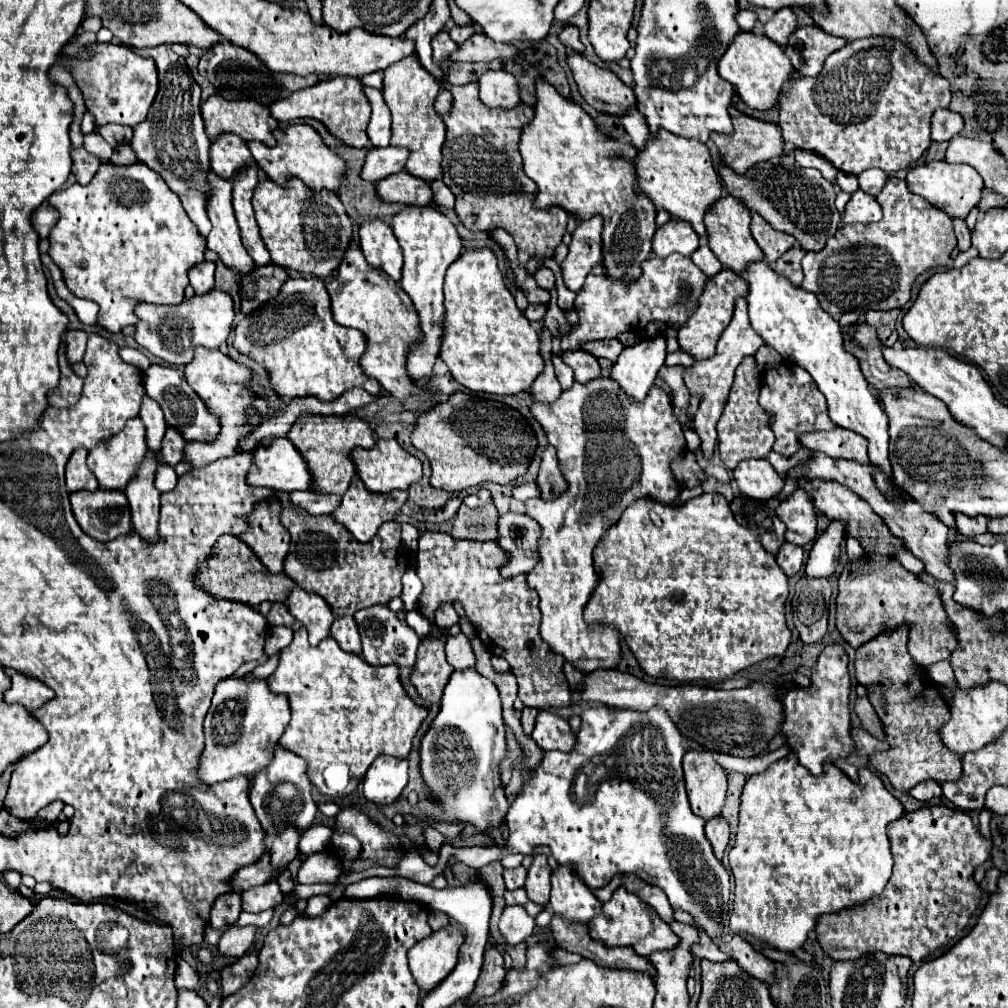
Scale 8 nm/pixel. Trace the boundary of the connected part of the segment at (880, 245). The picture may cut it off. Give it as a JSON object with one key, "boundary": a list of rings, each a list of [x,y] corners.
{"boundary":[[[889,177],[883,191],[876,199],[883,211],[883,219],[879,223],[843,225],[837,229],[833,237],[827,239],[827,245],[823,251],[807,253],[801,261],[803,273],[805,273],[801,287],[805,291],[815,293],[821,307],[833,317],[843,315],[847,311],[865,315],[871,309],[891,311],[891,309],[903,307],[911,297],[911,285],[917,279],[917,275],[921,275],[931,267],[947,267],[951,261],[951,251],[957,245],[951,217],[943,215],[941,209],[935,209],[929,201],[921,199],[919,195],[913,195],[905,179]]]}

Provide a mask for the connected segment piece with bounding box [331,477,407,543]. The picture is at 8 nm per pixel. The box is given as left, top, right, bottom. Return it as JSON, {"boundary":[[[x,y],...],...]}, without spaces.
{"boundary":[[[355,477],[341,499],[341,505],[331,513],[331,517],[337,523],[343,523],[343,527],[351,531],[357,541],[367,543],[385,521],[391,521],[399,513],[405,501],[407,491],[391,491],[389,495],[373,493],[367,491],[361,479]]]}

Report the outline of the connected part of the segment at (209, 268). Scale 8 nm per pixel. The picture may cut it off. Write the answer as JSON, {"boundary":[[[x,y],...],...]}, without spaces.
{"boundary":[[[203,261],[203,263],[195,265],[189,271],[189,281],[191,281],[191,287],[195,289],[197,295],[209,293],[215,287],[215,263]]]}

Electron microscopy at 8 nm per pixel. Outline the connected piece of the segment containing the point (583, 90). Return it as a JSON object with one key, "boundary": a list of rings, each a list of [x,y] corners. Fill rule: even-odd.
{"boundary":[[[569,53],[567,59],[579,93],[601,113],[623,117],[627,109],[637,105],[633,87],[625,85],[613,71],[589,63],[581,53]]]}

